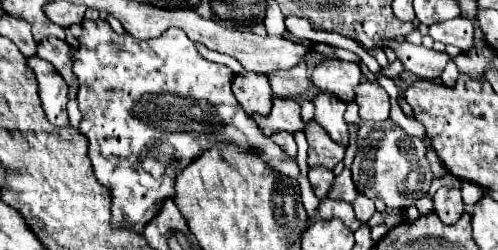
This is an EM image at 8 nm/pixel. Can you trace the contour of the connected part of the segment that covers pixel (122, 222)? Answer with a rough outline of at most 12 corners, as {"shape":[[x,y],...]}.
{"shape":[[85,20],[79,130],[111,224],[141,234],[209,144],[295,158],[181,30]]}

